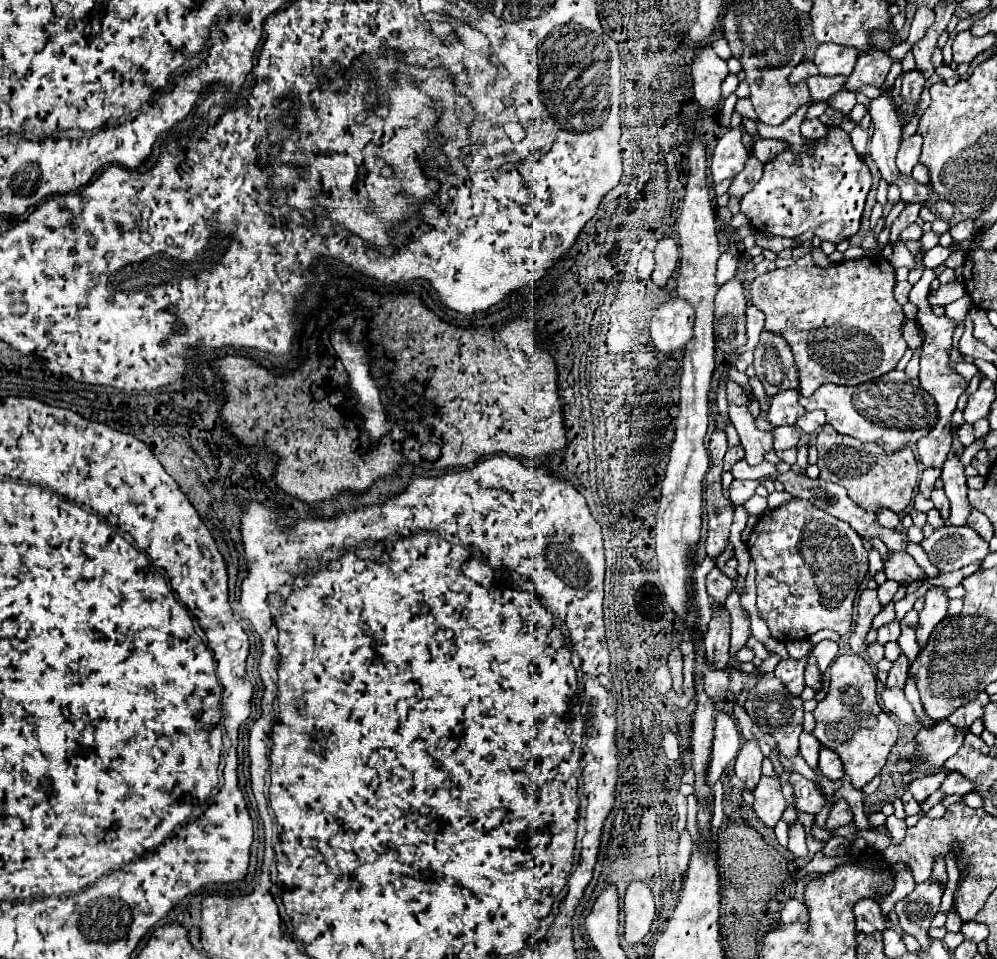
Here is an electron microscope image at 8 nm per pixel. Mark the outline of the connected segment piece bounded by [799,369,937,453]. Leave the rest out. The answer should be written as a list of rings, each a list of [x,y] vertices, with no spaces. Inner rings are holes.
[[[893,369],[887,375],[857,387],[833,383],[821,385],[811,397],[801,397],[799,403],[807,411],[823,409],[827,413],[827,423],[831,423],[839,433],[851,435],[865,443],[877,443],[887,453],[895,453],[907,445],[913,447],[921,439],[927,419],[937,419],[935,399],[921,389],[917,379],[909,379],[899,369]]]

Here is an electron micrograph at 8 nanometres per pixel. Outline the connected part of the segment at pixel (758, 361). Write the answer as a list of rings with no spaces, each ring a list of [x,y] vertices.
[[[763,331],[759,337],[759,345],[755,347],[753,361],[757,379],[763,383],[765,393],[773,397],[785,389],[797,389],[797,367],[793,361],[791,347],[777,333]]]

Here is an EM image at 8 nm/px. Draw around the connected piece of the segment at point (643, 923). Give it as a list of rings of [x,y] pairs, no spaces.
[[[641,881],[629,883],[623,909],[625,909],[623,937],[627,943],[639,943],[649,933],[651,921],[655,917],[655,901],[649,887]]]

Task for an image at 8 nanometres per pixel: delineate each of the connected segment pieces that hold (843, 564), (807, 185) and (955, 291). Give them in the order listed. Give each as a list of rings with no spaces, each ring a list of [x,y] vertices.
[[[791,499],[783,507],[759,517],[747,547],[757,567],[757,611],[775,639],[787,643],[811,637],[819,629],[831,629],[839,635],[845,635],[851,629],[853,599],[867,575],[867,549],[851,525],[815,509],[809,501]]]
[[[833,125],[827,129],[823,139],[815,139],[809,145],[809,151],[795,153],[791,147],[777,153],[773,161],[765,163],[763,177],[759,183],[741,199],[741,211],[749,217],[751,225],[767,235],[781,235],[781,237],[799,237],[805,231],[813,231],[821,241],[839,243],[843,239],[853,237],[859,231],[859,221],[863,213],[863,205],[867,193],[871,189],[871,173],[867,163],[857,155],[849,135],[839,127]]]
[[[953,281],[947,285],[941,285],[933,295],[929,295],[929,305],[947,305],[955,299],[965,295],[965,287],[961,281]]]

